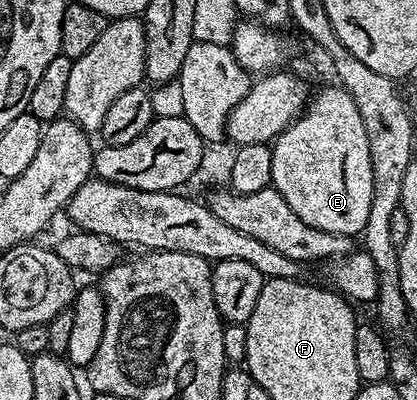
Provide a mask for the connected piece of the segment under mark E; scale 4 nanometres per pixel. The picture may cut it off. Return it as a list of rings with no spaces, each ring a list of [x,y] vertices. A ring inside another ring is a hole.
[[[340,85],[332,86],[323,88],[318,95],[316,92],[312,96],[311,102],[306,106],[301,118],[289,124],[276,139],[272,140],[273,160],[271,161],[271,173],[273,174],[273,181],[271,186],[281,194],[283,201],[287,201],[287,205],[291,205],[291,209],[295,209],[298,217],[303,217],[303,221],[307,221],[307,225],[311,225],[315,229],[323,229],[327,233],[357,237],[364,232],[367,225],[367,213],[371,213],[371,193],[373,192],[371,149],[367,141],[367,129],[363,129],[363,117],[359,117],[359,109],[355,105],[355,101],[345,92],[344,87]]]

